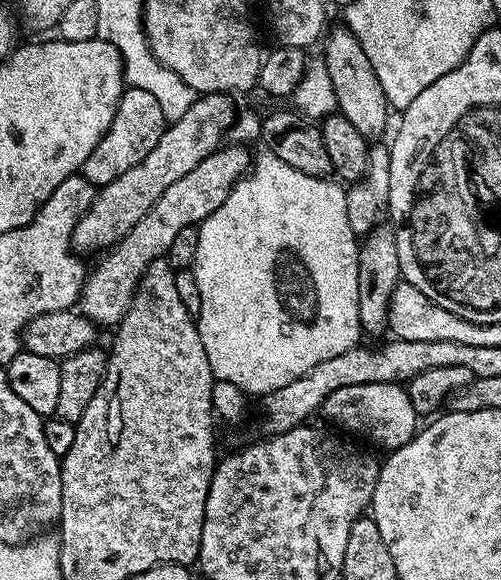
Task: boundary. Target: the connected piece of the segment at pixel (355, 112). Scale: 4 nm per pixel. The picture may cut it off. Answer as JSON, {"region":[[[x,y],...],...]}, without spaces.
{"region":[[[339,26],[332,30],[331,37],[327,40],[327,49],[321,56],[321,63],[327,67],[331,79],[338,115],[349,118],[351,125],[361,130],[363,136],[382,137],[379,135],[387,128],[387,112],[389,113],[385,90],[381,90],[381,82],[377,82],[377,74],[373,66],[369,66],[365,50],[361,50],[361,44],[347,27]]]}

